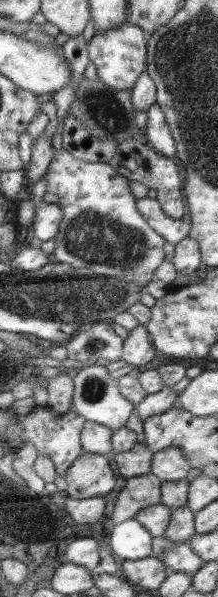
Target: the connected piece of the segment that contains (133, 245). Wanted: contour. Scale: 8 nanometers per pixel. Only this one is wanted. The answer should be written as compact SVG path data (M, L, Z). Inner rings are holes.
M63 148L59 152L53 150L53 158L46 173L46 192L58 197L57 206L63 214L53 238L55 247L52 258L56 262L86 268L96 275L134 281L138 285L146 286L150 280L154 280L153 273L165 259L162 250L165 240L138 213L135 206L137 199L132 196L128 185L129 180L116 173L110 164L78 160Z

